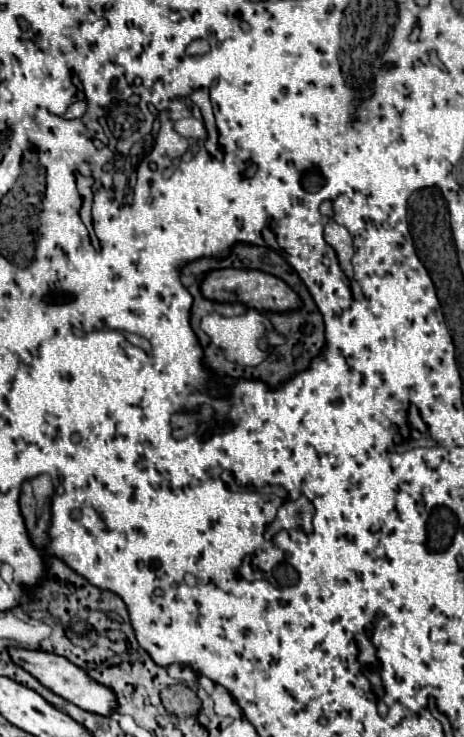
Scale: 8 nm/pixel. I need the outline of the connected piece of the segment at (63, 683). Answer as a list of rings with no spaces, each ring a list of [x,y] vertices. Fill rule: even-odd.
[[[13,646],[7,648],[7,652],[9,652],[11,660],[17,666],[21,666],[29,674],[33,674],[45,688],[49,688],[51,692],[59,694],[67,702],[77,704],[79,708],[83,708],[87,712],[95,712],[95,714],[103,714],[103,716],[107,716],[107,714],[111,714],[115,710],[115,706],[117,706],[115,704],[115,694],[109,688],[93,682],[85,674],[85,670],[81,670],[75,664],[71,664],[67,658],[57,656],[57,654],[49,654],[49,652],[43,652],[43,650],[27,650],[27,648],[13,648]]]

